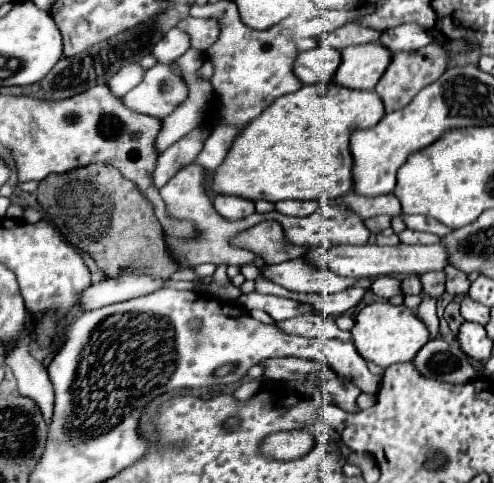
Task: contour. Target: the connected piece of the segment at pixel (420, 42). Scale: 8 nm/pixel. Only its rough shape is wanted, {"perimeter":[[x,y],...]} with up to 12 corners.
{"perimeter":[[398,25],[380,35],[392,53],[428,45],[430,35],[420,25]]}

